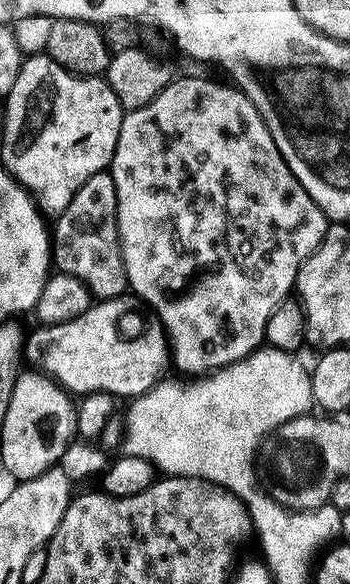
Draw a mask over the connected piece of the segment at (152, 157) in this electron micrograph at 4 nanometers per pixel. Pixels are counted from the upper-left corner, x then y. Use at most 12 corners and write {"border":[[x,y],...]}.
{"border":[[234,85],[126,111],[130,293],[198,375],[260,349],[329,219]]}

